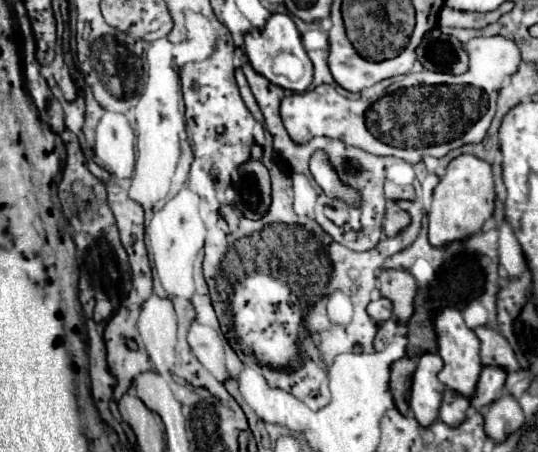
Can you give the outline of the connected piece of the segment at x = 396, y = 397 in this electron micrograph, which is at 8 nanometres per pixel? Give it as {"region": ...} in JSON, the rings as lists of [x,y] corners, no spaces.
{"region":[[[403,357],[397,359],[391,365],[391,381],[389,381],[389,389],[393,395],[393,401],[397,405],[397,409],[407,415],[409,413],[409,391],[411,391],[411,377],[415,371],[415,359],[411,357]]]}

